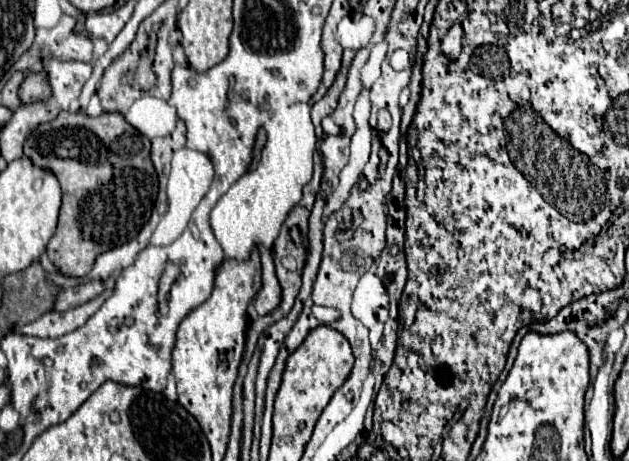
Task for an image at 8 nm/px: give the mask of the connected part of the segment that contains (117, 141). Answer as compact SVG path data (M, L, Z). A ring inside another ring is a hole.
M63 111L53 121L39 125L37 131L27 137L25 155L37 167L51 169L59 177L63 189L59 225L47 245L47 255L61 273L73 277L89 275L89 271L93 269L93 259L97 259L99 253L125 245L149 221L159 191L157 171L153 167L149 147L151 141L141 135L133 125L129 125L121 113L103 113L93 119L85 113Z

